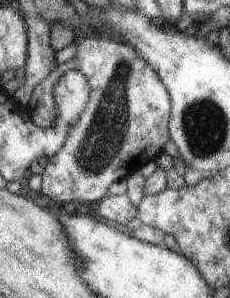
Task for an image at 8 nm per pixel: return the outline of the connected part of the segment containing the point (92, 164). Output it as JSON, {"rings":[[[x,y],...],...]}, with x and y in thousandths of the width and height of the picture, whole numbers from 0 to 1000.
{"rings":[[[443,121],[374,124],[322,151],[317,191],[239,215],[139,295],[109,376],[113,393],[170,430],[230,419],[230,285],[296,232],[330,232],[374,262],[383,339],[309,419],[261,500],[204,530],[191,567],[170,581],[170,648],[252,688],[326,668],[409,688],[465,651],[487,614],[530,597],[570,601],[613,554],[709,510],[735,466],[735,319],[648,211],[552,144]]]}

